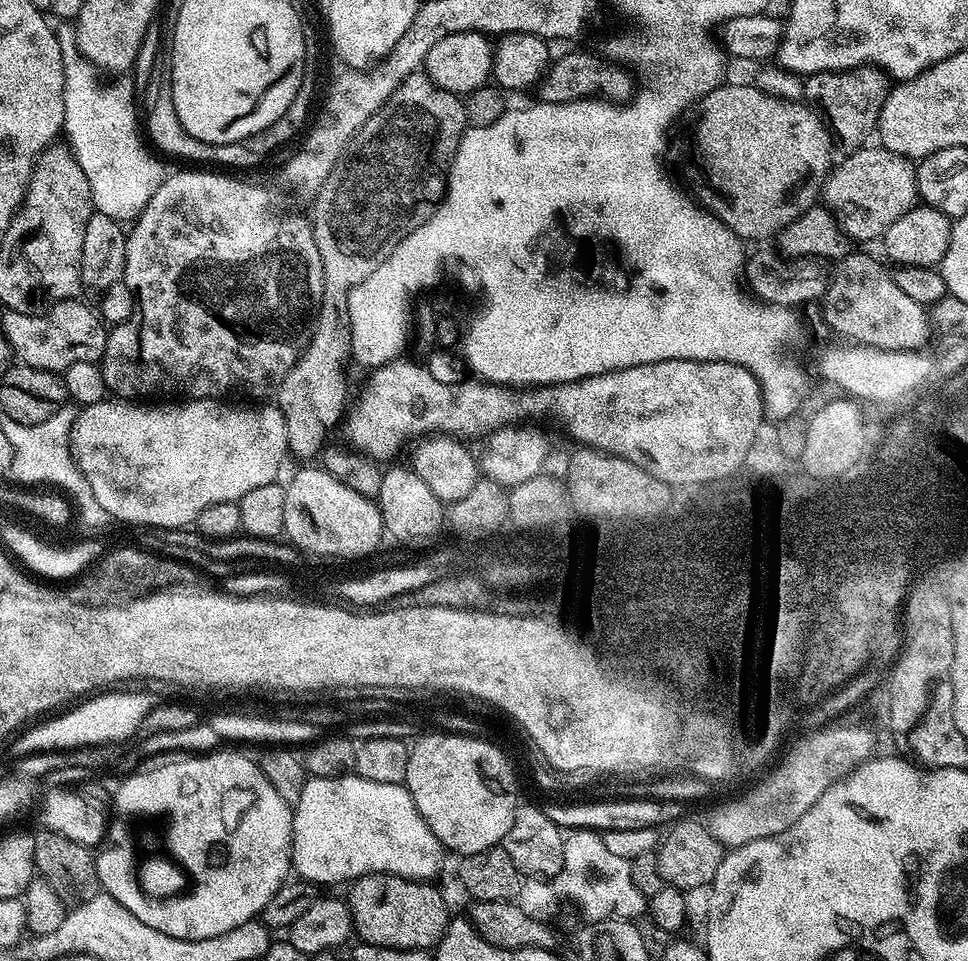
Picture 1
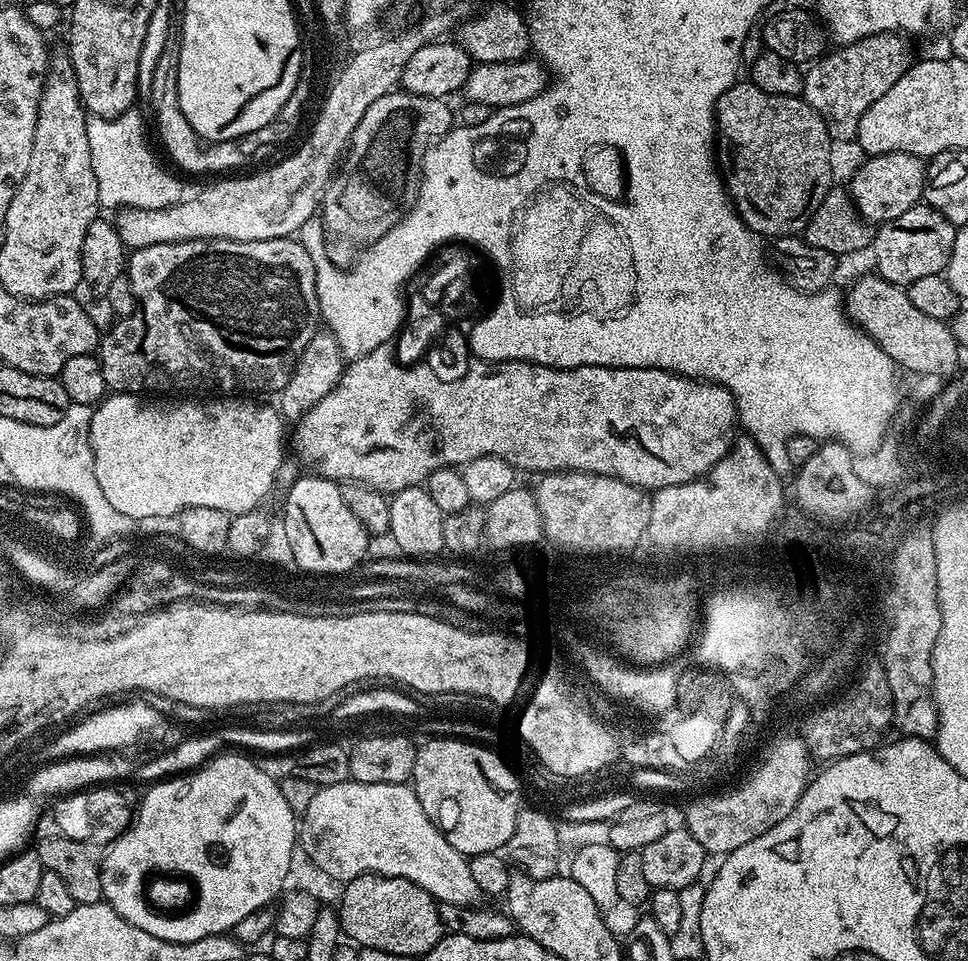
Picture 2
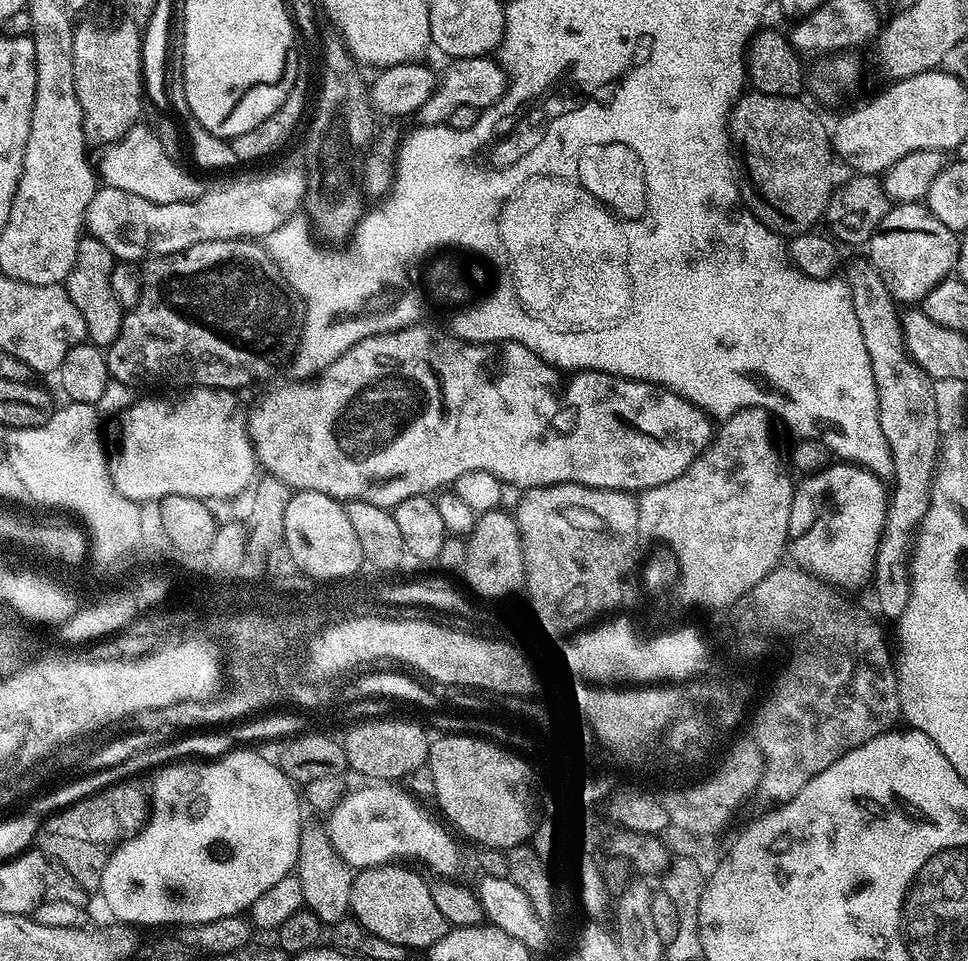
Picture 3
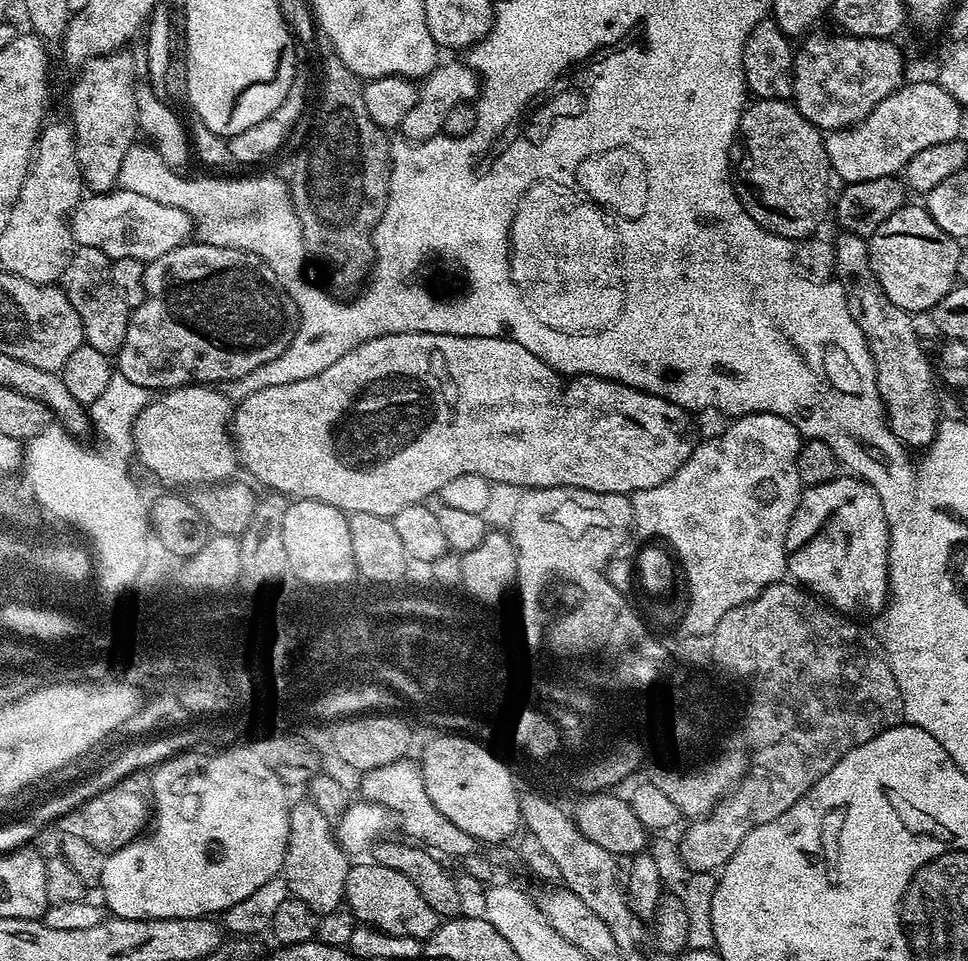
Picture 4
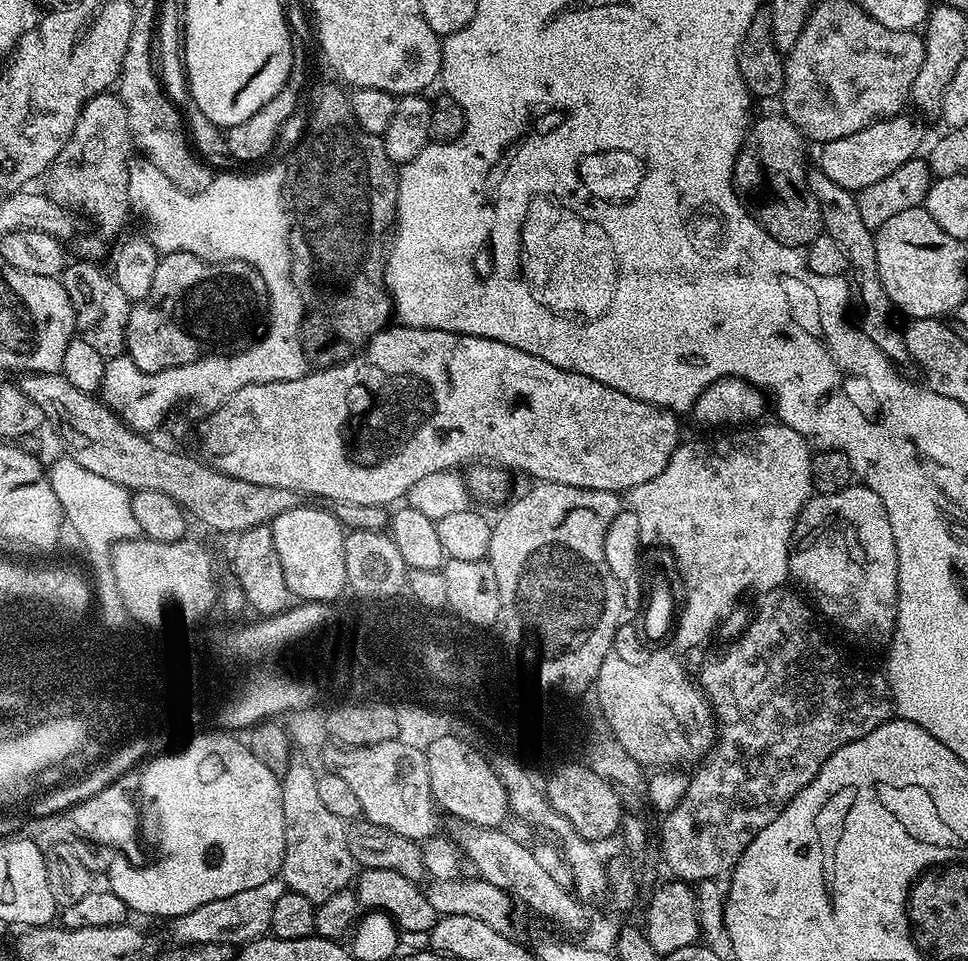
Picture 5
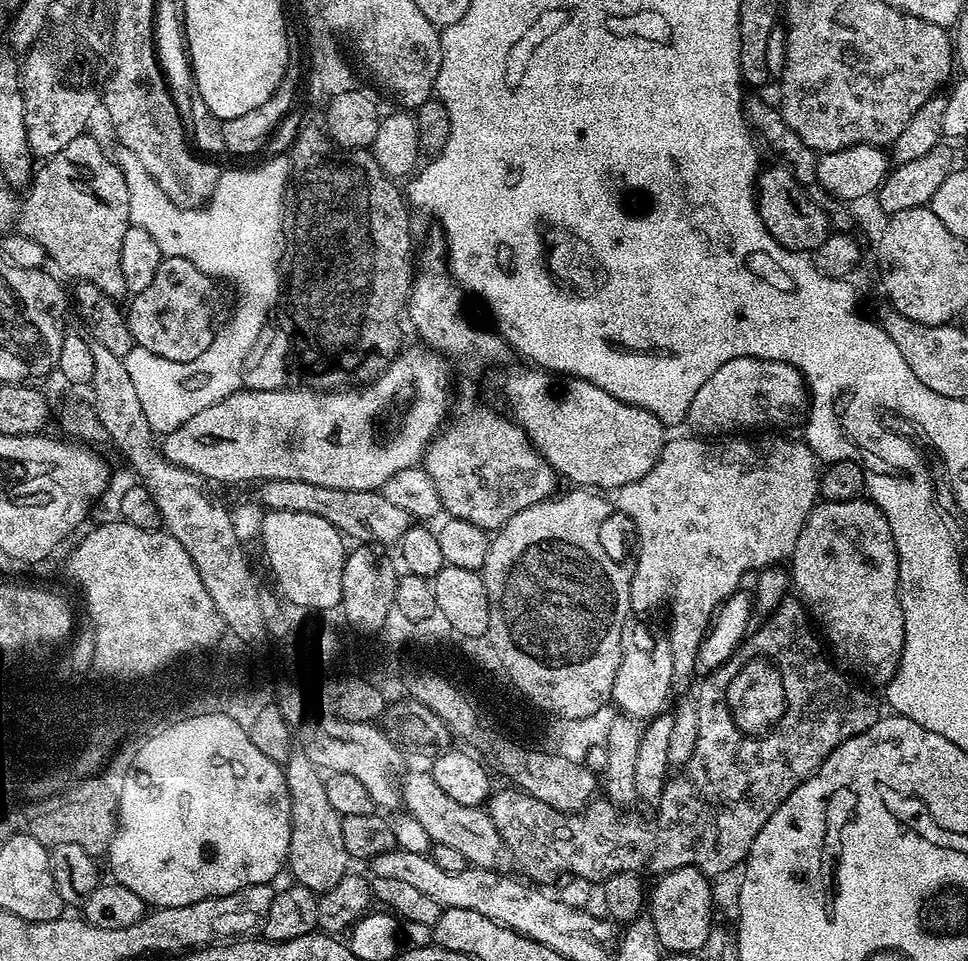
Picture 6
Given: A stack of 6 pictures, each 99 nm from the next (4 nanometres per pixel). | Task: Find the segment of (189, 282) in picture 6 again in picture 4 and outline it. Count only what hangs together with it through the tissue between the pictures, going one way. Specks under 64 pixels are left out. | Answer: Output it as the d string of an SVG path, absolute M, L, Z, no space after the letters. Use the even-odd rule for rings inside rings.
M185 242L179 244L174 250L166 250L162 258L154 258L144 265L144 281L146 282L146 298L128 318L128 329L126 330L126 342L122 350L114 357L115 367L119 375L130 378L134 386L142 386L149 390L171 390L173 388L183 388L186 384L206 384L209 386L220 386L230 380L237 380L278 358L290 346L290 342L296 333L296 326L300 323L300 315L296 309L295 302L290 298L290 294L278 282L278 274L258 258L258 254L238 250L237 248L227 248L226 246L214 246L213 244L202 244L199 242Z

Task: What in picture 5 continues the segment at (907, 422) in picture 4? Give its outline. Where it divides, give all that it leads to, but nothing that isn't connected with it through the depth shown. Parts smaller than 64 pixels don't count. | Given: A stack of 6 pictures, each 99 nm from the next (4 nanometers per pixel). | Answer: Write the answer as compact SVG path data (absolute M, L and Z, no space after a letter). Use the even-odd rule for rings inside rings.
M819 166L808 168L808 189L820 207L822 214L823 235L834 238L838 246L842 246L844 256L848 259L850 269L850 284L854 289L854 296L860 299L860 320L858 327L861 332L886 354L886 358L897 366L909 363L908 350L904 341L904 334L901 325L892 321L894 309L882 282L878 278L878 262L876 261L876 237L873 229L862 222L862 214L858 211L856 193L849 188L838 186L838 182L832 181ZM852 272L852 276L851 276Z

